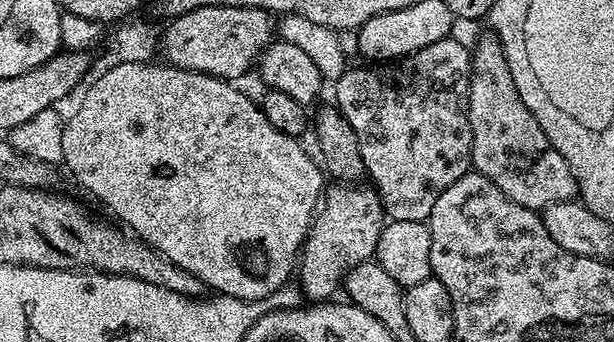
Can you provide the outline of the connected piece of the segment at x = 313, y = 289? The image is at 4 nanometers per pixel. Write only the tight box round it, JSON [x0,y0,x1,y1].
[296,184,388,304]

